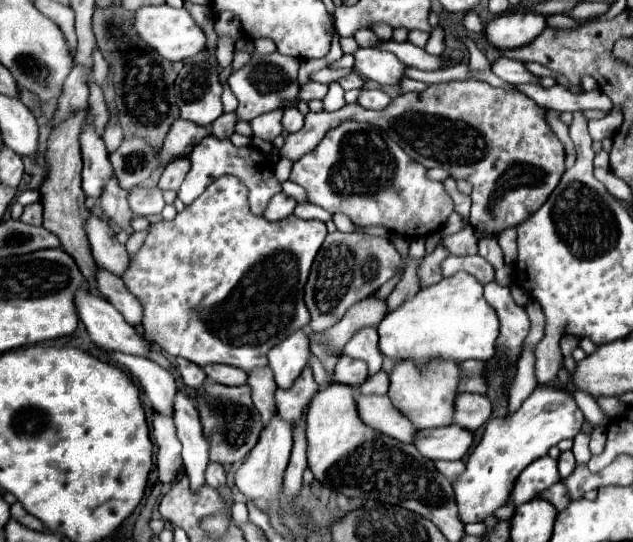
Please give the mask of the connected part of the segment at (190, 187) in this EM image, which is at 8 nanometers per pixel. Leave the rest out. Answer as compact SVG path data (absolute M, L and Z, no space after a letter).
M213 135L205 137L199 145L195 145L195 149L191 151L189 155L191 159L191 171L187 173L181 189L179 189L179 199L185 203L185 205L191 205L203 191L205 187L209 187L217 177L221 175L237 175L249 189L249 201L251 201L251 213L261 217L269 199L277 193L281 193L281 181L277 181L275 173L273 173L273 161L269 159L267 153L259 151L257 147L253 145L245 145L245 147L235 147L229 139L221 141Z

